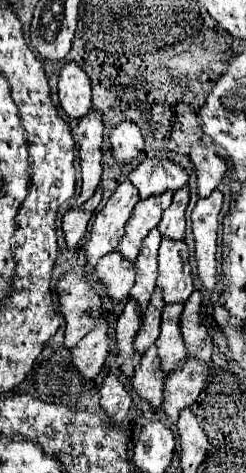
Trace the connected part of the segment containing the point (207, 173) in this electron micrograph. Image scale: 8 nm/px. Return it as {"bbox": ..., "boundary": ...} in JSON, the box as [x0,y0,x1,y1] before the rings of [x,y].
{"bbox":[188,147,228,197],"boundary":[[[192,147],[188,157],[194,163],[194,175],[198,179],[198,197],[208,197],[224,179],[228,163],[224,163],[224,159],[208,147]]]}

